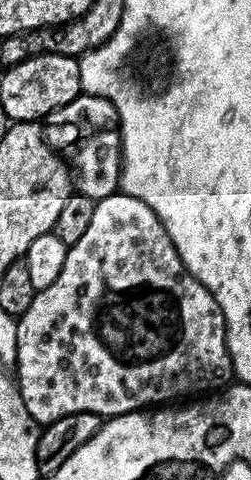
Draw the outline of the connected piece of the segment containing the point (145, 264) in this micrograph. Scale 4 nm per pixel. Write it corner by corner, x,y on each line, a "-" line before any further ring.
121,192
95,201
92,221
88,223
84,236
80,236
80,240
76,240
76,244
67,249
60,276
56,276
56,280
52,280
48,288
35,293
32,308
28,308
28,312
24,312
17,321
16,385
24,400
24,408
28,408
34,421
39,424
55,422
60,420
60,416
68,416
72,412
92,412
103,416
142,412
155,404
170,404
175,400
186,400
191,396
221,391
231,381
234,373
234,365
226,343
226,321
220,312
220,304
216,304
212,292
208,292
208,288
204,288
200,280
196,280
186,271
156,212
152,212
148,204

